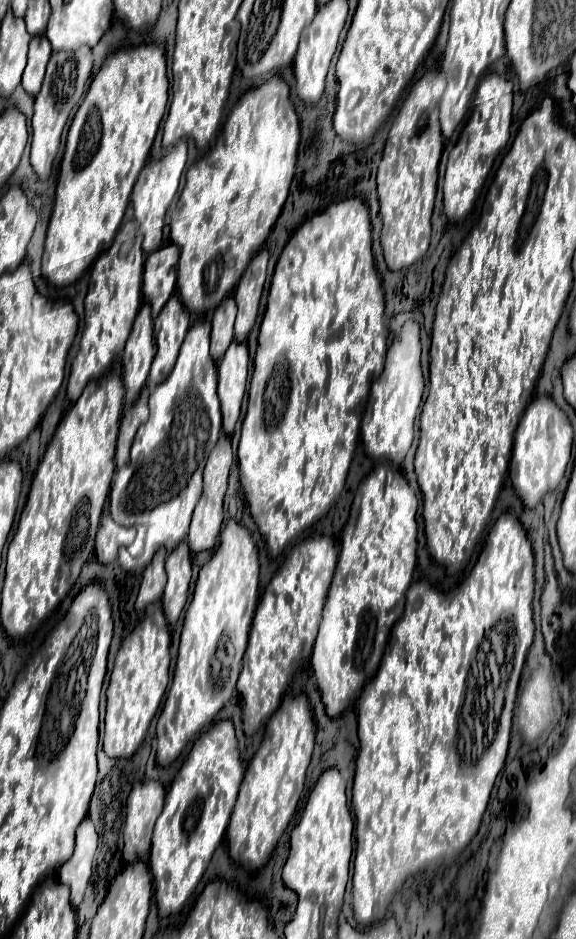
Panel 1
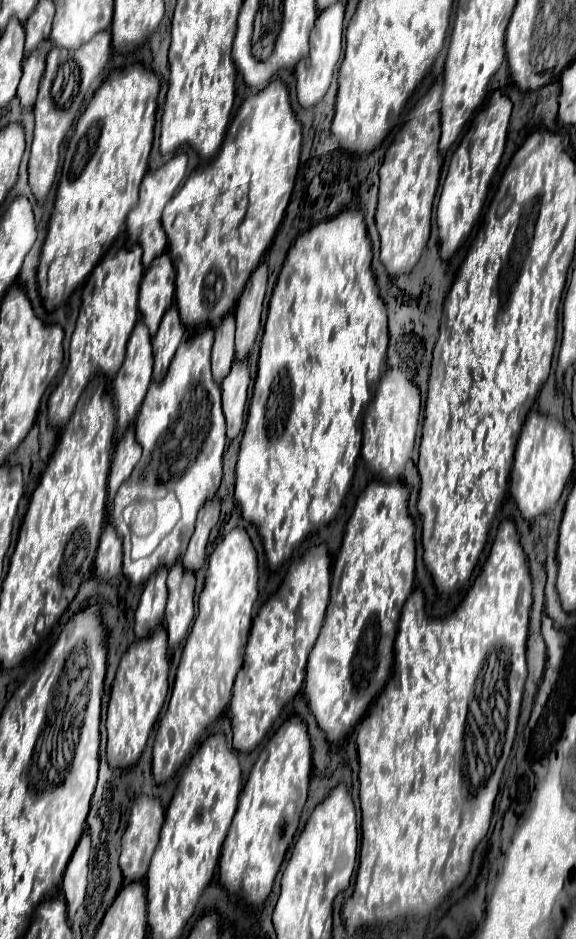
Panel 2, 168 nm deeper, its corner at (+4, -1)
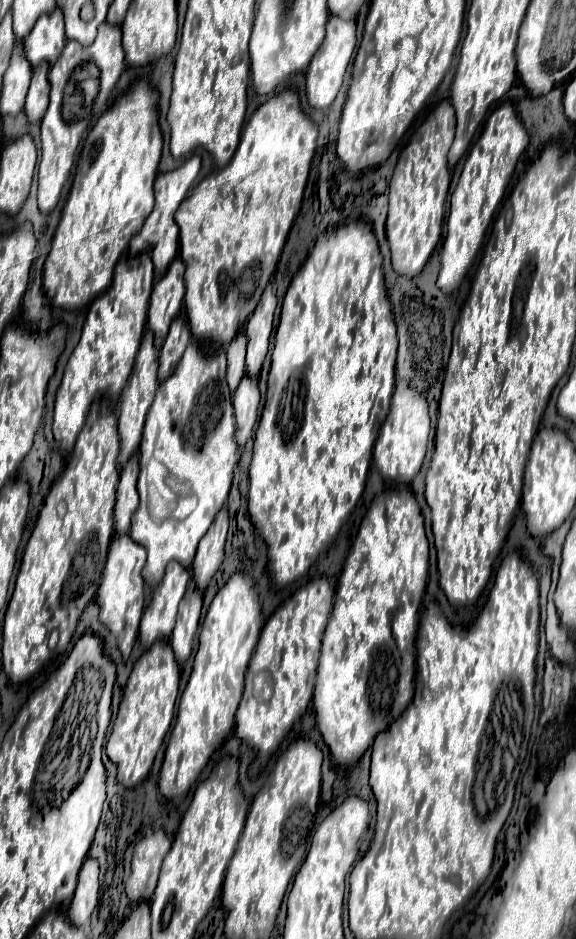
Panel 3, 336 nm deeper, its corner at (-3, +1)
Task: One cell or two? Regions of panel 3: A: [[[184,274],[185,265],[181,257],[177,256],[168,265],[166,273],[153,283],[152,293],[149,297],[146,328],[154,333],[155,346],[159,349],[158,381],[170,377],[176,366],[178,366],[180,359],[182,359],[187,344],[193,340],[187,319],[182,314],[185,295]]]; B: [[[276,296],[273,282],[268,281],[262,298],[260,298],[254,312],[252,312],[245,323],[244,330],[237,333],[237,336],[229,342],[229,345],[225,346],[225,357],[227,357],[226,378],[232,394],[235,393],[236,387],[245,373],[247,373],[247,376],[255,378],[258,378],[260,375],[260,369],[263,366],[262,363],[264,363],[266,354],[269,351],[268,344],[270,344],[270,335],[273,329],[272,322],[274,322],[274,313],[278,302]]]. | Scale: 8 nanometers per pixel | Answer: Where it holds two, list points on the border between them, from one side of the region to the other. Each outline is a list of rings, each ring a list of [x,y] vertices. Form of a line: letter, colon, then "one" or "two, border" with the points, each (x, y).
A: two, border (181, 314), (170, 323), (160, 349)
B: two, border (244, 330), (246, 336), (244, 368), (246, 372)

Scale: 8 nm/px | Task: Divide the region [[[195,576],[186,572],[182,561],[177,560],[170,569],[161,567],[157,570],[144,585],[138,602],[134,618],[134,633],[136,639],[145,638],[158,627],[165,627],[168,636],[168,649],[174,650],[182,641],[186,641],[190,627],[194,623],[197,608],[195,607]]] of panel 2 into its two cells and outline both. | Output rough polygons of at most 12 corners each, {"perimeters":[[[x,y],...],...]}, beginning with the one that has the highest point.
{"perimeters":[[[177,560],[167,577],[168,649],[194,623],[195,576]],[[169,569],[144,585],[134,618],[136,639],[164,625]]]}

